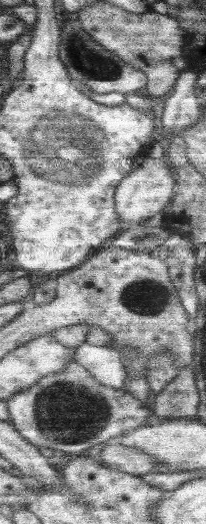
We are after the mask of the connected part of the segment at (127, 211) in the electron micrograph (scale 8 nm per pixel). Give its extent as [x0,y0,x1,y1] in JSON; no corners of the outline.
[115,158,175,227]

